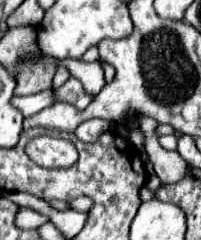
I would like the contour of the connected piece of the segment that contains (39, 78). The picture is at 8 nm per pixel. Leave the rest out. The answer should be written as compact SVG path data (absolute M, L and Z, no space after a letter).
M38 55L30 61L24 61L18 65L18 85L16 96L24 96L52 87L52 77L56 73L56 59Z

